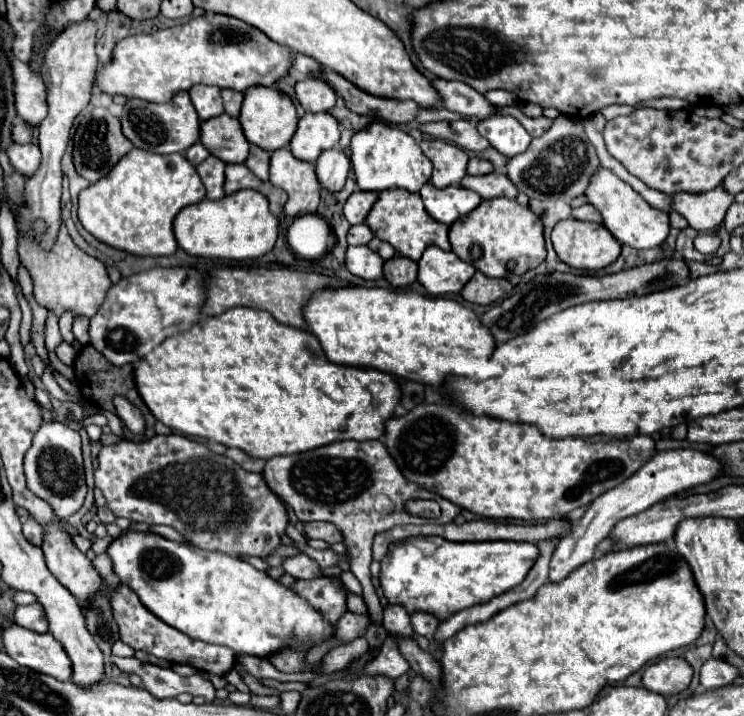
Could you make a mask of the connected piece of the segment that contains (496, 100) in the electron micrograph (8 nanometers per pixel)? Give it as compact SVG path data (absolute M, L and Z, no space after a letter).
M502 89L488 91L484 97L486 97L490 103L500 105L500 107L504 107L504 105L516 105L516 101L518 101L518 97L516 97L514 93L510 93L510 91L502 91Z

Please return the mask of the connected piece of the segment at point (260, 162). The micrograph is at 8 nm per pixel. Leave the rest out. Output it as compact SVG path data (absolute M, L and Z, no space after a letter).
M250 145L250 155L246 159L246 167L262 181L268 181L268 161L270 161L270 153L256 147L256 145Z

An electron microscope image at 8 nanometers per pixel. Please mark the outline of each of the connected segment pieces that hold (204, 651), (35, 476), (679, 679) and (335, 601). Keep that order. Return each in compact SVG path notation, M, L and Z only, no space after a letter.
M118 583L110 595L110 607L112 607L112 615L114 621L120 629L120 639L130 645L132 649L140 649L146 653L152 653L160 659L166 659L170 663L190 663L200 671L208 671L214 675L226 675L230 669L234 669L236 663L236 653L228 647L220 647L220 645L210 645L210 643L202 643L198 639L192 639L184 633L180 633L178 629L166 625L164 621L160 621L152 611L148 611L142 601L138 599L138 595L126 585L126 583Z
M52 421L42 425L28 449L28 457L24 457L24 475L28 489L44 499L54 515L62 521L72 517L84 503L86 497L86 481L82 467L82 451L80 451L80 435L74 429L68 429L60 421Z
M666 657L652 663L644 671L642 685L664 697L670 697L684 691L690 685L690 679L692 679L692 667L686 659Z
M318 577L310 581L298 579L292 589L310 605L314 605L332 625L346 611L346 595L342 593L342 581L336 577Z

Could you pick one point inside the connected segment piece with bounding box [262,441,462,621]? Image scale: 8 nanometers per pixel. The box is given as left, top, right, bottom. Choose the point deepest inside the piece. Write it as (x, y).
(357, 486)

